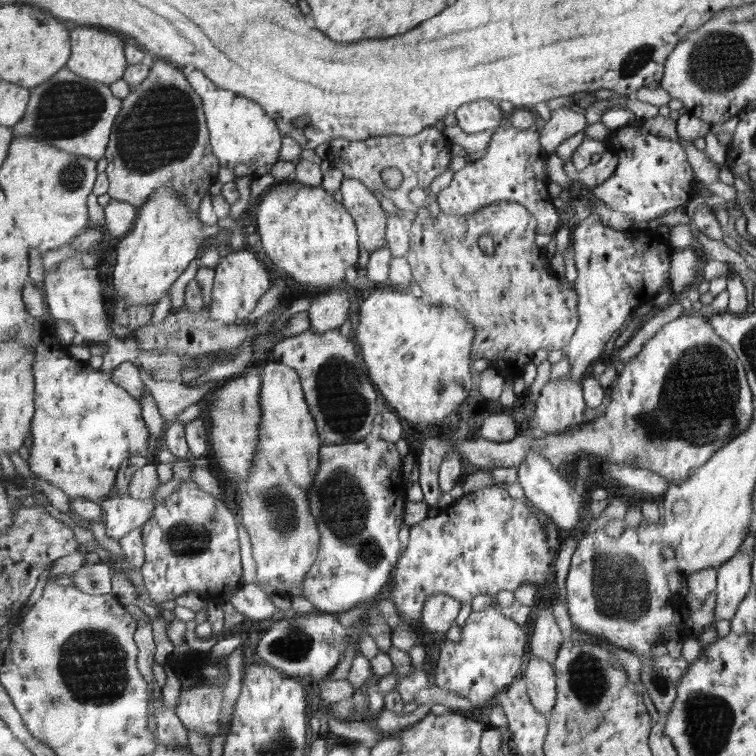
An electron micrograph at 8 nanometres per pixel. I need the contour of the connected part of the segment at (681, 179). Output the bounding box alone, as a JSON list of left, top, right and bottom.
[590,113,709,222]

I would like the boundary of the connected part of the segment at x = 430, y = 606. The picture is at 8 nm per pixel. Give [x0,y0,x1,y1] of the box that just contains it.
[419,594,461,636]

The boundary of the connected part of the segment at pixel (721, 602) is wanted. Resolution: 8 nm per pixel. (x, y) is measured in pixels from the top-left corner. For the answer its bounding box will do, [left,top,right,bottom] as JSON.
[713,551,752,622]

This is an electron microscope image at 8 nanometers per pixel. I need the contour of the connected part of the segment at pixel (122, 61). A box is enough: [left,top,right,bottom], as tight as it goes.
[68,28,128,84]

